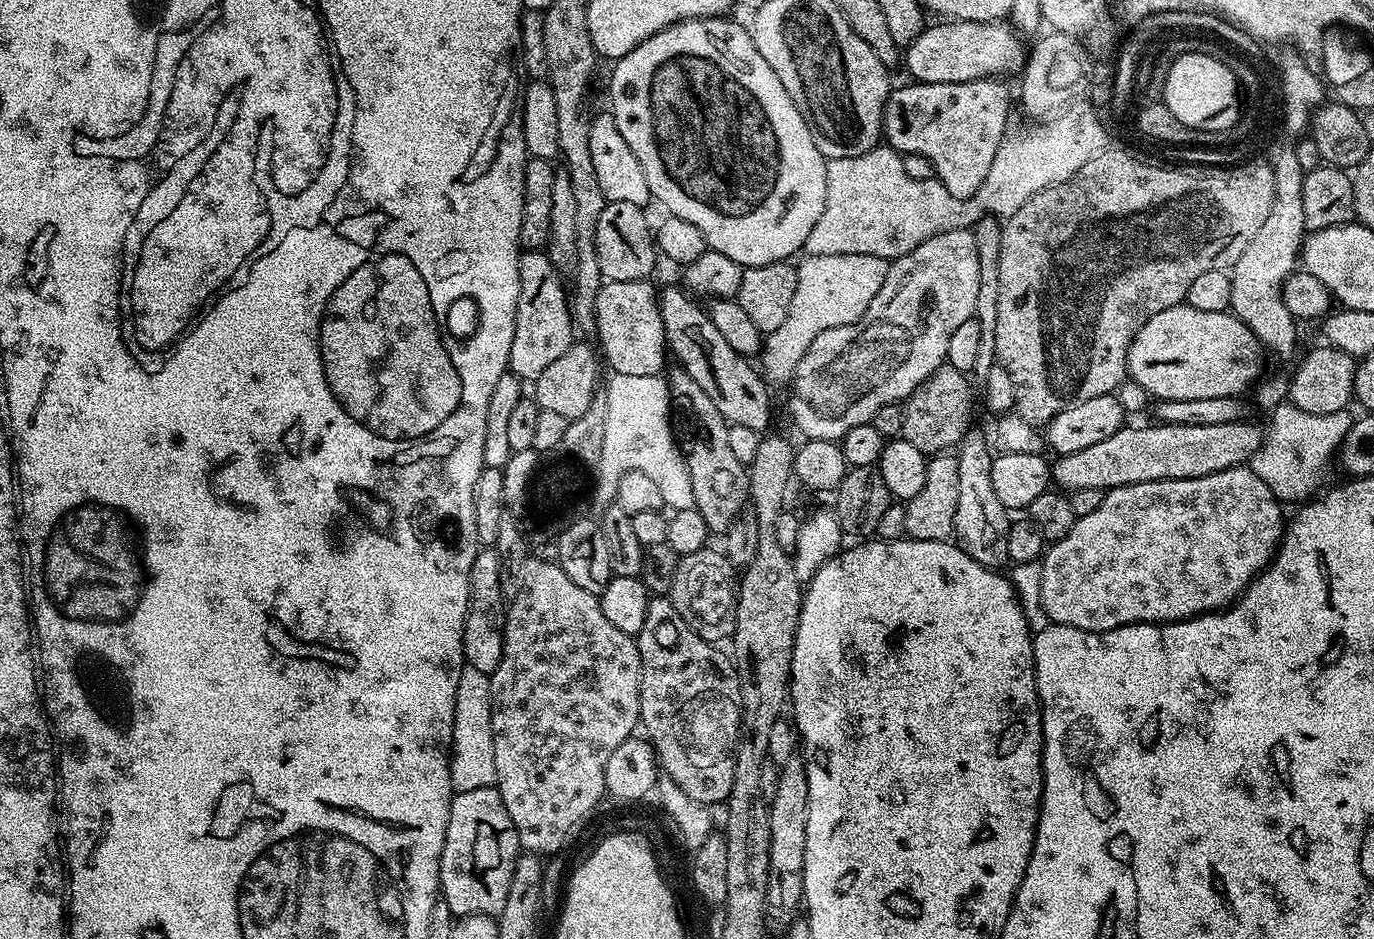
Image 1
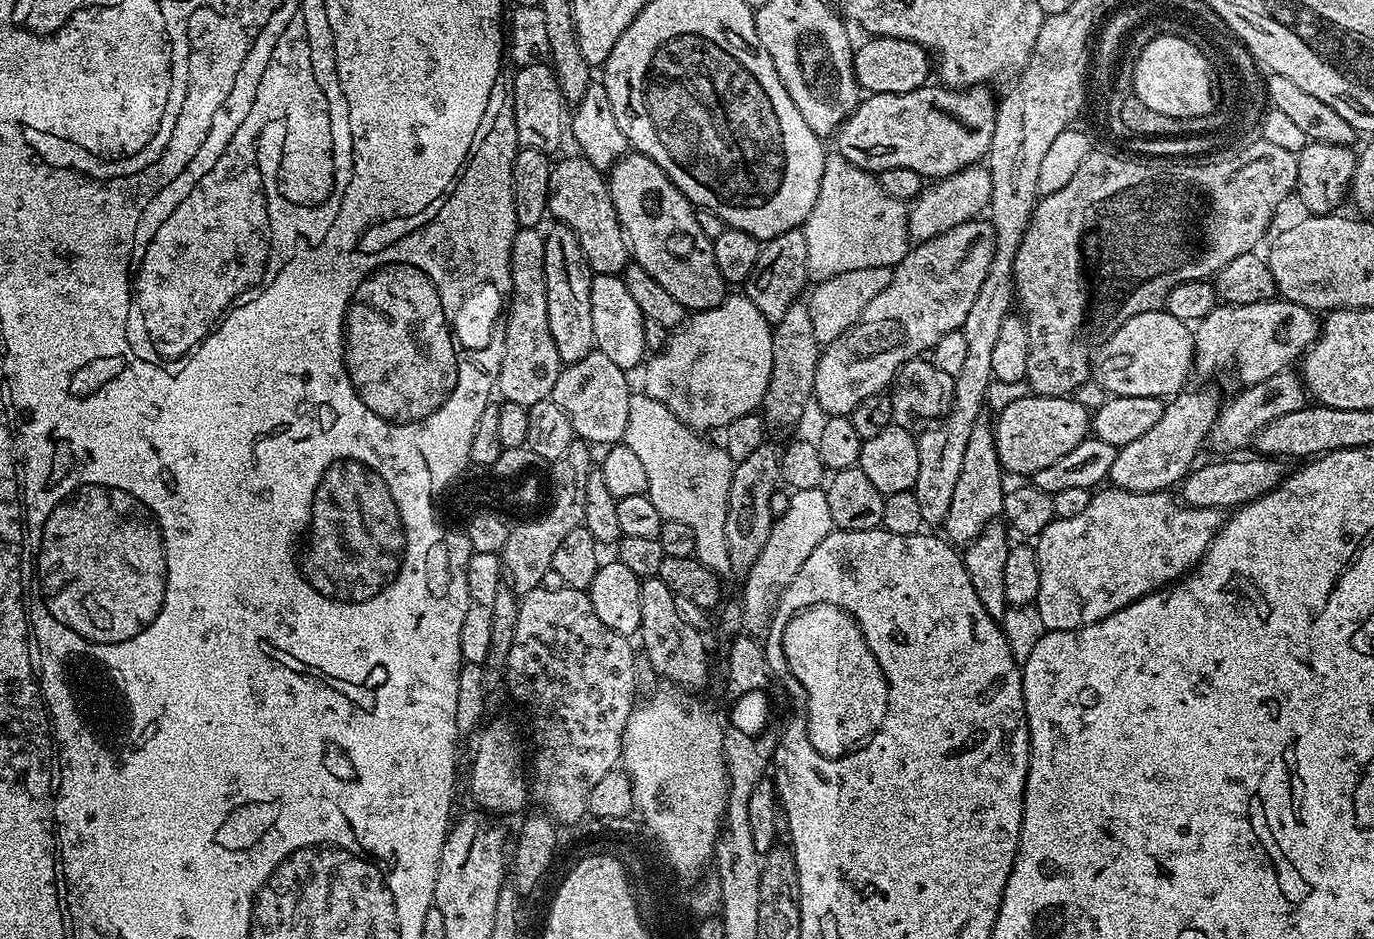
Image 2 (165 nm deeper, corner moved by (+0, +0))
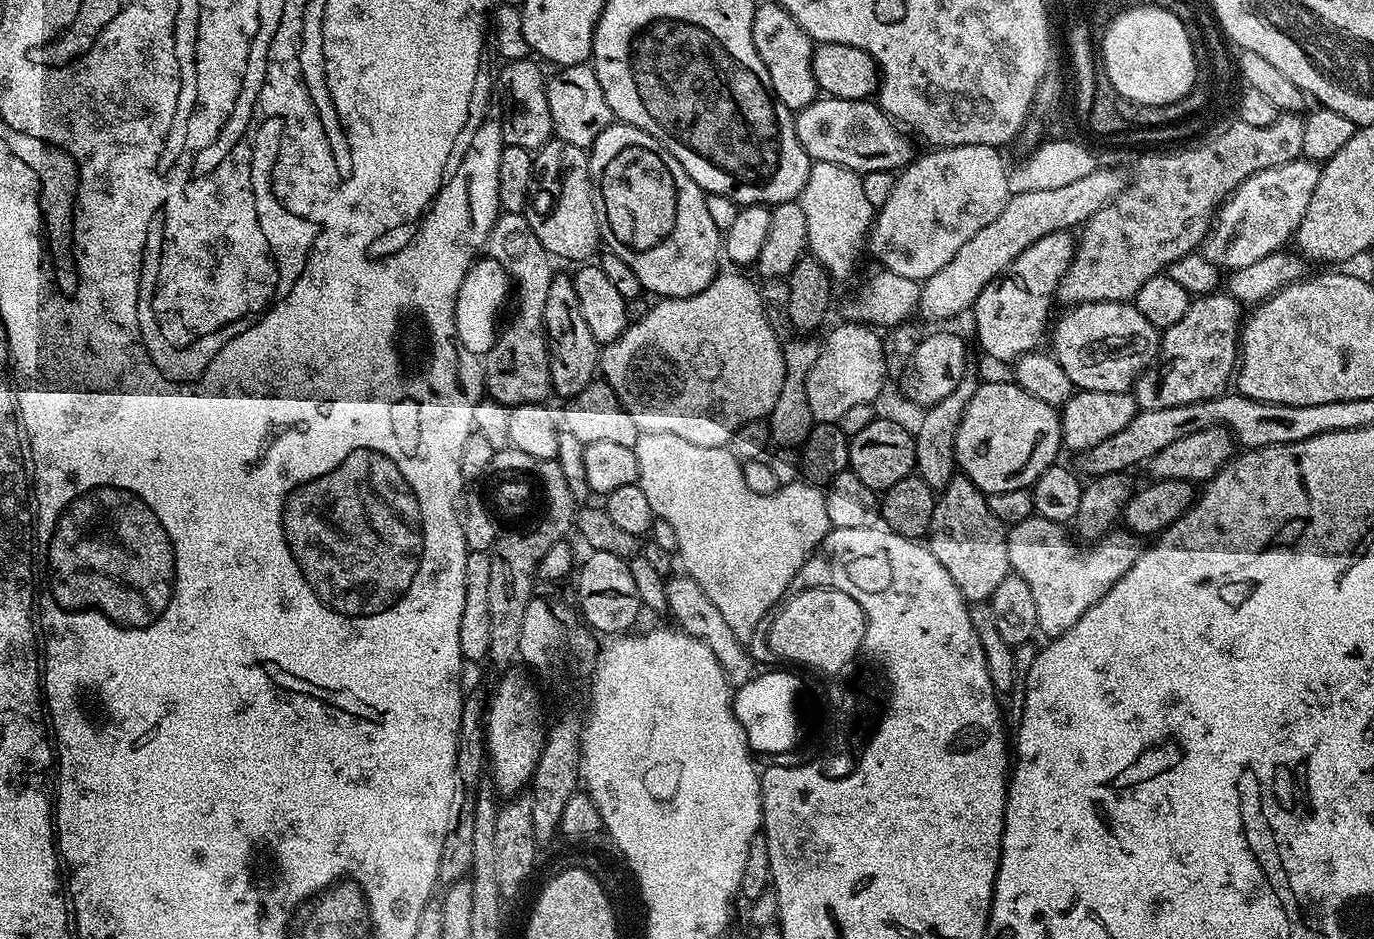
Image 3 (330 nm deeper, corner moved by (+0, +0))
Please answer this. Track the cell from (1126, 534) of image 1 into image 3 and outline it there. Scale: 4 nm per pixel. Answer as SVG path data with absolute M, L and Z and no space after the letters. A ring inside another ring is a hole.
M1033 514L1030 518L1011 525L1006 532L1009 569L1015 575L1021 576L1026 586L1030 586L1030 594L1034 594L1034 610L1038 610L1037 629L1041 633L1045 632L1045 637L1048 638L1061 636L1066 630L1070 630L1070 626L1074 626L1074 622L1078 622L1082 614L1086 614L1090 606L1097 604L1108 593L1110 586L1114 586L1114 582L1118 582L1118 578L1122 578L1126 570L1134 566L1134 562L1140 557L1142 551L1141 545L1136 545L1139 544L1137 537L1127 530L1109 531L1103 538L1087 546L1081 546L1079 543L1071 544L1064 531L1066 531L1065 525L1055 524Z

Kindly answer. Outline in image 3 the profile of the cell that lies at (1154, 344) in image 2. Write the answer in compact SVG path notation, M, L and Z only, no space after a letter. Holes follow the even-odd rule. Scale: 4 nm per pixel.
M1094 302L1069 307L1051 325L1051 355L1069 375L1070 382L1085 392L1126 392L1136 377L1157 359L1161 333L1138 311L1135 303Z

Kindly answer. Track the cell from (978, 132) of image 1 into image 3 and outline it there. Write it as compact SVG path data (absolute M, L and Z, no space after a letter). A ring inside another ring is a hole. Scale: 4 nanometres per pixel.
M817 98L810 106L799 109L794 119L798 142L802 142L806 154L813 161L830 162L852 172L865 174L872 171L900 170L914 159L911 144L913 141L901 131L891 116L882 111L879 103L871 99Z

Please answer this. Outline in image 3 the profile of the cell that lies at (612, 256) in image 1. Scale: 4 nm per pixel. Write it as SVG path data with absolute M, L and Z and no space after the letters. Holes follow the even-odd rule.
M553 138L535 153L534 191L527 217L538 242L542 242L548 255L557 261L588 262L597 255L596 247L602 244L602 216L596 210L585 149Z

